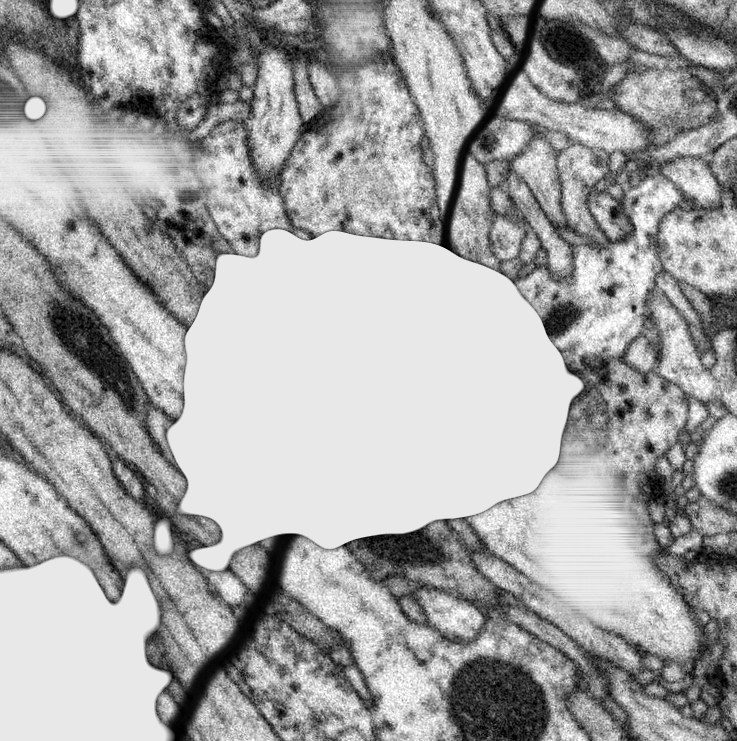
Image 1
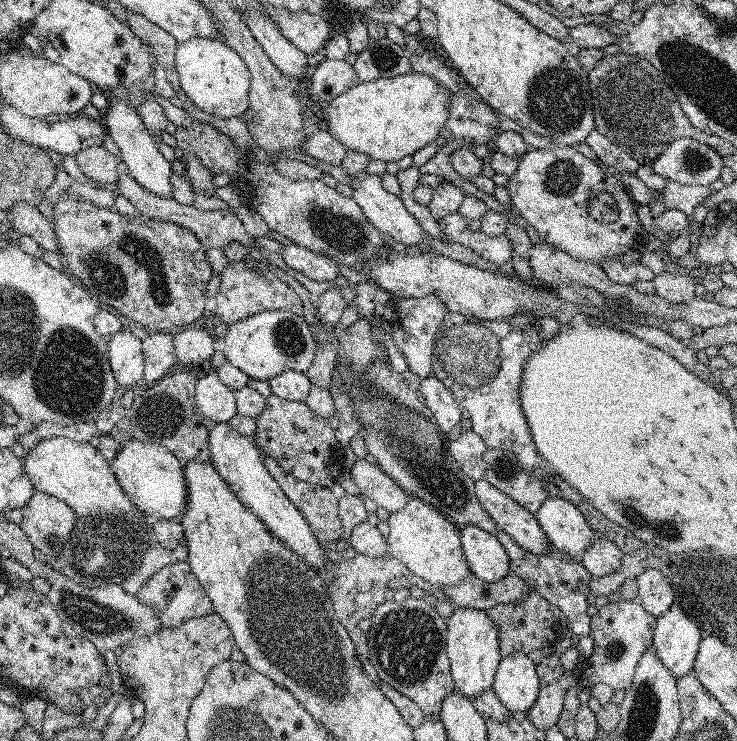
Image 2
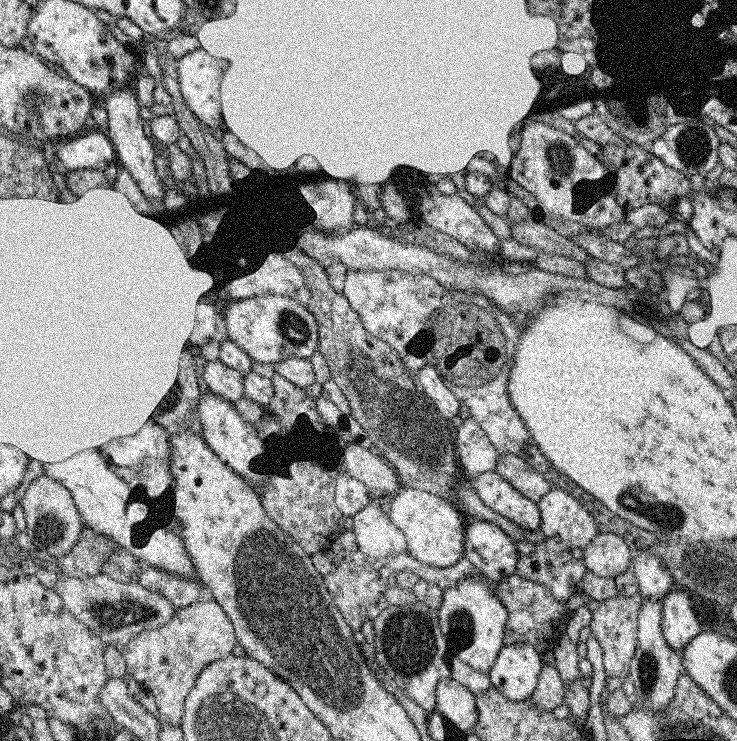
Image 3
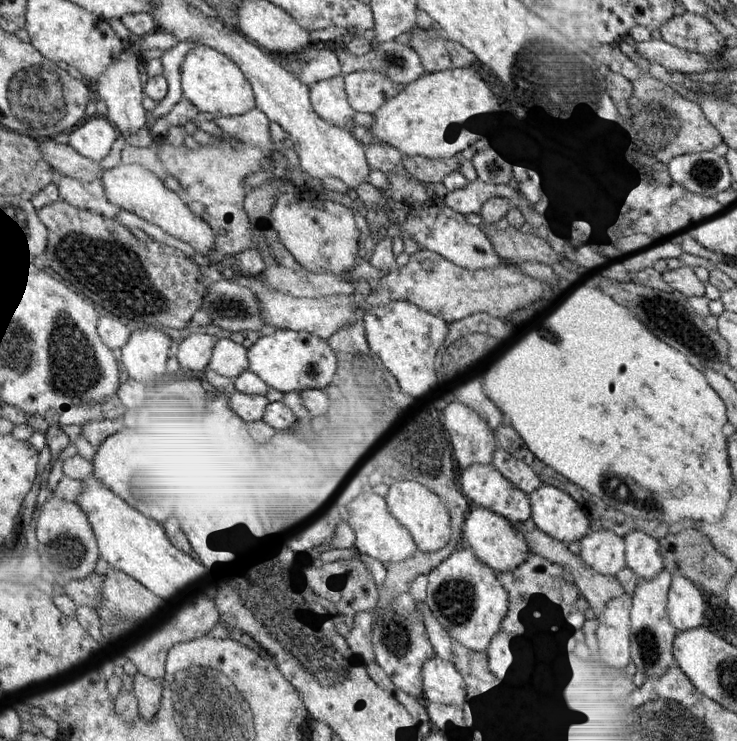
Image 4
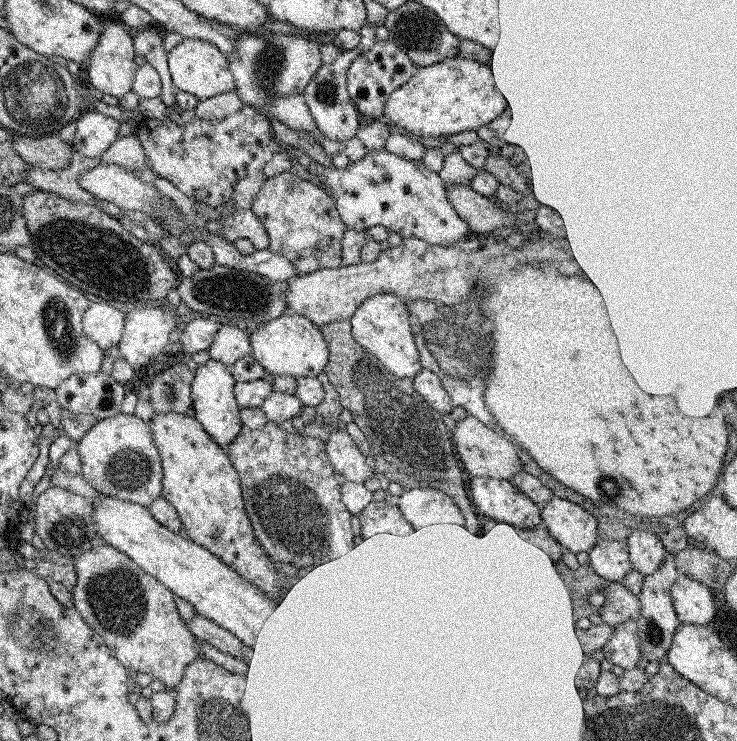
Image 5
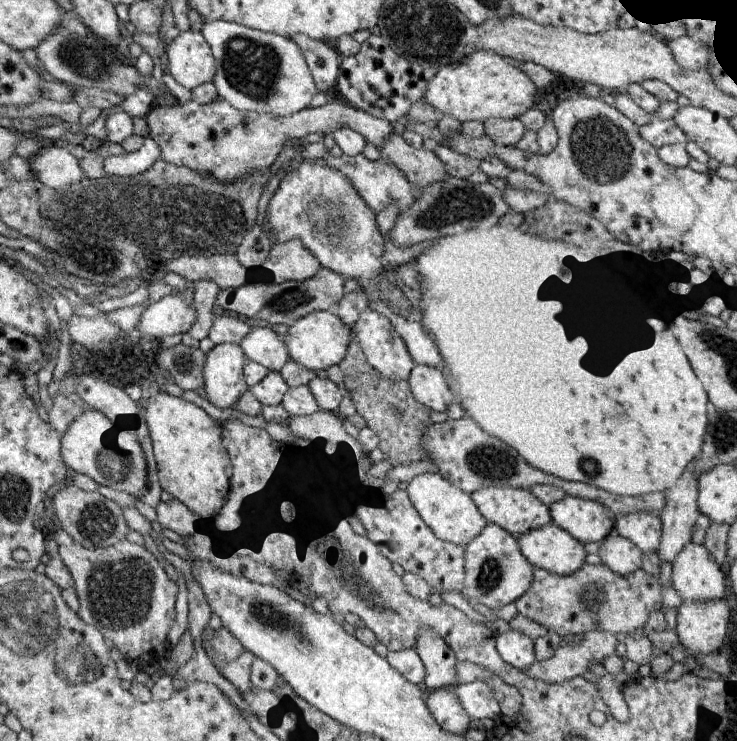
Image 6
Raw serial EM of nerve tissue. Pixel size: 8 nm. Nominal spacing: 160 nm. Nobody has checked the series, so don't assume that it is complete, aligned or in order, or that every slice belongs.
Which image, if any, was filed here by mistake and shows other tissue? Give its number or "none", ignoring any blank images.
1

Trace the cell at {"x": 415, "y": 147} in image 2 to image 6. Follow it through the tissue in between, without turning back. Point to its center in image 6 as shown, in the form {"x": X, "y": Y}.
{"x": 486, "y": 86}

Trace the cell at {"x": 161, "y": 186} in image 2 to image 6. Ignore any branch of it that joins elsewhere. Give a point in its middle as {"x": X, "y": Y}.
{"x": 97, "y": 14}

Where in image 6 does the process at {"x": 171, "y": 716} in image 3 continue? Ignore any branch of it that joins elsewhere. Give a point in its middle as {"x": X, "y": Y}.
{"x": 121, "y": 590}

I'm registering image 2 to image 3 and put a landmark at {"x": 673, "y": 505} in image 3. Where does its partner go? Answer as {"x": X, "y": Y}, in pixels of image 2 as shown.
{"x": 674, "y": 512}

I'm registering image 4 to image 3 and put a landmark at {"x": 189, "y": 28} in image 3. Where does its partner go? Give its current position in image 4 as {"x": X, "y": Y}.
{"x": 191, "y": 24}

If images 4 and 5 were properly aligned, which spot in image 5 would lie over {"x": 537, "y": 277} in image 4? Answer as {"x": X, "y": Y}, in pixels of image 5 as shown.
{"x": 526, "y": 262}

